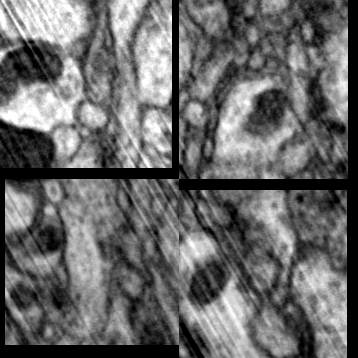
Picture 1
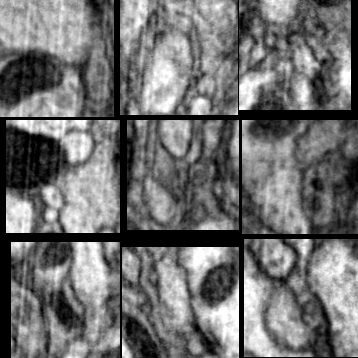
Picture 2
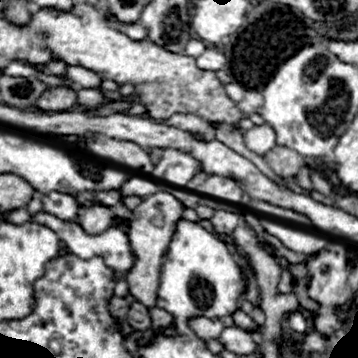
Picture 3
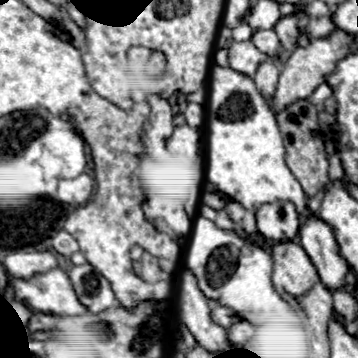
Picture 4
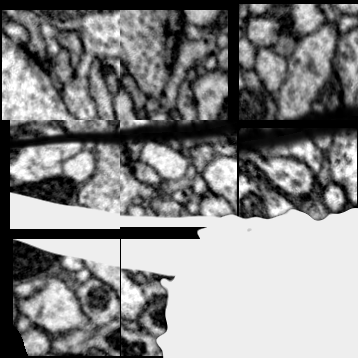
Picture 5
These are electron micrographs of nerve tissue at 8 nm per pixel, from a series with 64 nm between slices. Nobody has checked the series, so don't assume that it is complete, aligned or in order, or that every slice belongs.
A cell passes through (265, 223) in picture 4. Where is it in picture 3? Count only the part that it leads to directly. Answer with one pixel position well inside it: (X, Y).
(64, 207)

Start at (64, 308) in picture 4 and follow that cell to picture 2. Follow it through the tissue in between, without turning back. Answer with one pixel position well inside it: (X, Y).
(12, 217)

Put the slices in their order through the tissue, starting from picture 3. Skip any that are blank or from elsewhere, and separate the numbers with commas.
3, 1, 2, 5, 4

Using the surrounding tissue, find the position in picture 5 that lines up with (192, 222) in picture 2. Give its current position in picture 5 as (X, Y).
(205, 165)

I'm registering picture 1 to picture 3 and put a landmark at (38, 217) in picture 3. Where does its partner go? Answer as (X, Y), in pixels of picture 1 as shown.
(284, 293)

